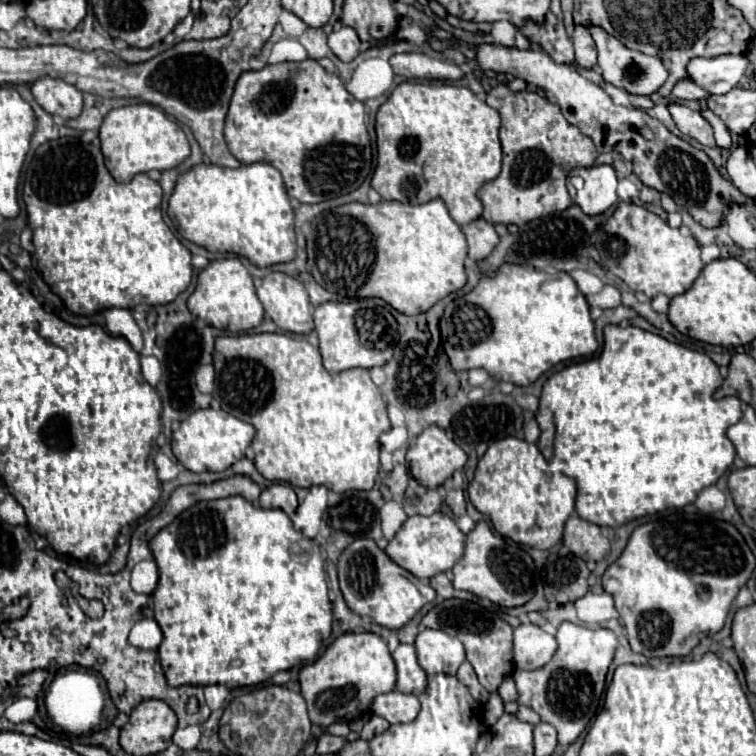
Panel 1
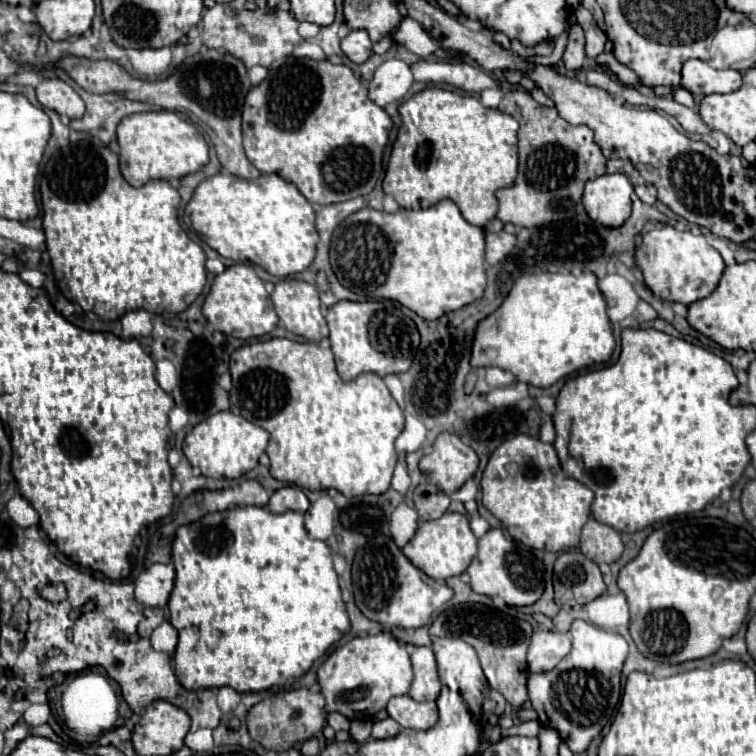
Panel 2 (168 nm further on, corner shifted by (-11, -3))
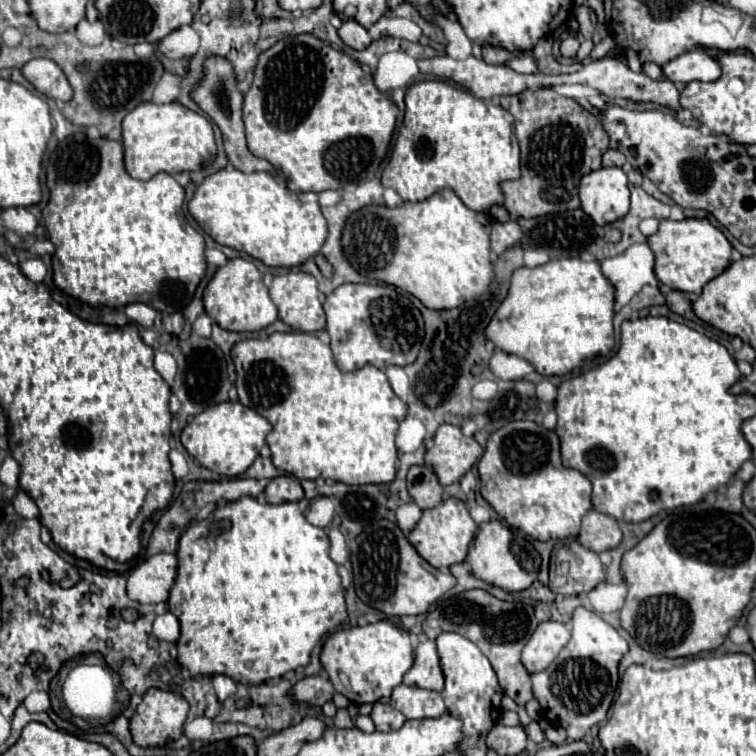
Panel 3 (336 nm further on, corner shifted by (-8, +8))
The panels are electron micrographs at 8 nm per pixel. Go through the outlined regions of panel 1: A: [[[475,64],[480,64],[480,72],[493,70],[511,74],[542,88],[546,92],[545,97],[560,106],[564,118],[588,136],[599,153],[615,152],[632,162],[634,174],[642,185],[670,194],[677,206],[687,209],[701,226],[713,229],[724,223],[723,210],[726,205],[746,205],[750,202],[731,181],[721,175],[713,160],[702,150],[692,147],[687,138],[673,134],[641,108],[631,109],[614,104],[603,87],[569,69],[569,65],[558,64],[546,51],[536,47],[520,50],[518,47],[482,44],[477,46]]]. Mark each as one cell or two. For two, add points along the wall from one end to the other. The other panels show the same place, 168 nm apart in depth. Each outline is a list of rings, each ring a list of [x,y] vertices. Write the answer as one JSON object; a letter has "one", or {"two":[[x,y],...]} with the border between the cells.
{"A":"one"}

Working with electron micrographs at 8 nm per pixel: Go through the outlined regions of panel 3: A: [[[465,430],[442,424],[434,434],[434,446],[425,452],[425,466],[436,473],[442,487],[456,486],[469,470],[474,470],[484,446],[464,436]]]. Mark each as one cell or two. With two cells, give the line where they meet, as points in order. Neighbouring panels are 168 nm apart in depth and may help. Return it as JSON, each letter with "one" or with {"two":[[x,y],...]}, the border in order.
{"A":"one"}

